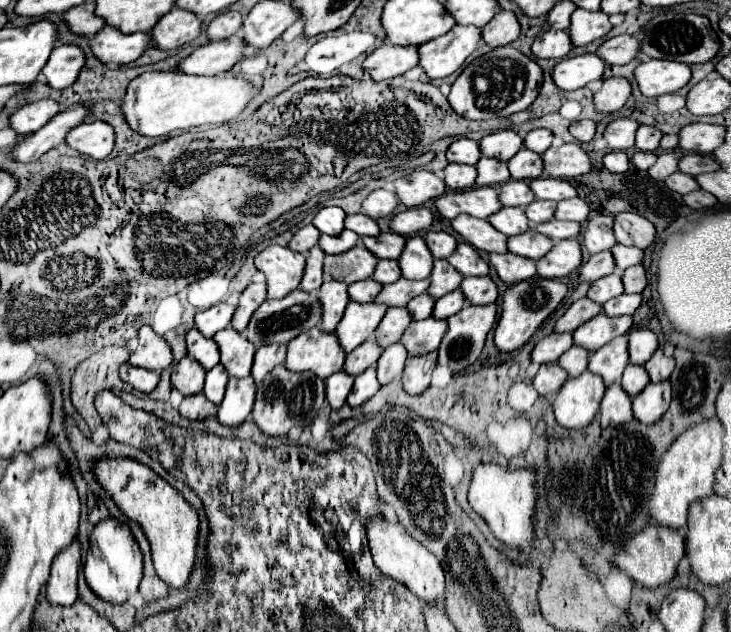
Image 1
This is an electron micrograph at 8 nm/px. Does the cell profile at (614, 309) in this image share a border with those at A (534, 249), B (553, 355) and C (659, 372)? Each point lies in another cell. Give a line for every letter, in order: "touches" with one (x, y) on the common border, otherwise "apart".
A: apart
B: apart
C: apart

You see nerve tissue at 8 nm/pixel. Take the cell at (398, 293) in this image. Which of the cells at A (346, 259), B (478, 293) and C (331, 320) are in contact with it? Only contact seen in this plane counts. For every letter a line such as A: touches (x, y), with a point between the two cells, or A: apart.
A: apart
B: apart
C: apart

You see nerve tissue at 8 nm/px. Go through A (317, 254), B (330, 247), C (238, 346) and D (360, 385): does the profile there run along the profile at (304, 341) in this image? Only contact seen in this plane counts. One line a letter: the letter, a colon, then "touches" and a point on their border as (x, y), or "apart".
A: apart
B: apart
C: apart
D: apart

